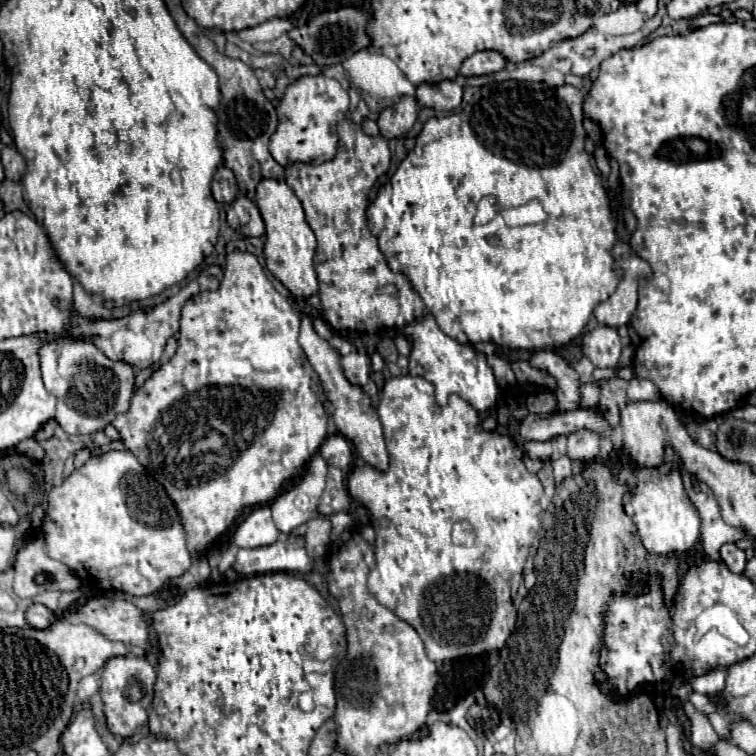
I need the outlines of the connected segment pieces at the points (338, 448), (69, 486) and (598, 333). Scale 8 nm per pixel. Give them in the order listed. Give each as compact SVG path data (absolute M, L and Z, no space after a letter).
M330 435L320 447L320 455L328 461L328 465L336 465L346 473L352 469L352 463L354 463L352 447L344 437L338 439L336 435Z
M108 451L86 461L62 485L48 495L48 509L42 523L48 555L68 565L82 585L98 589L116 589L128 595L150 595L172 577L180 577L192 563L186 549L184 527L176 505L160 483L146 475L132 451Z
M598 325L592 333L584 335L582 351L594 363L594 367L610 367L618 365L623 344L614 327Z

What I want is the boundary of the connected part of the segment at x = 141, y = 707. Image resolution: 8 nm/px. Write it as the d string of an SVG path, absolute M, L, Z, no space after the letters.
M112 657L102 667L102 683L100 683L100 697L104 703L106 725L114 735L132 737L146 721L148 709L152 707L154 697L154 681L156 669L144 657Z

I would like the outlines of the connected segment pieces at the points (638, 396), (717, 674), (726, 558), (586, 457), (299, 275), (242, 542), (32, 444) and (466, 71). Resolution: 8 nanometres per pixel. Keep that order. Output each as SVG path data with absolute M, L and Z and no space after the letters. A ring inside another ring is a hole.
M630 379L628 383L628 401L658 401L660 391L648 379Z
M716 667L716 669L710 669L710 671L704 673L704 675L688 677L688 683L692 685L694 691L704 693L704 695L708 695L712 701L716 701L718 695L722 693L722 689L724 689L724 669Z
M726 543L724 547L720 547L720 557L726 563L726 567L732 573L744 573L746 567L746 555L742 549L738 549L734 543Z
M588 429L576 431L568 435L568 457L572 461L582 461L582 463L592 463L600 457L600 437Z
M262 179L256 187L254 201L266 223L266 245L264 245L266 267L274 273L276 279L282 281L284 287L288 287L294 293L296 299L316 293L318 281L316 281L316 271L312 261L316 251L316 237L310 225L306 223L300 199L286 183L276 179Z
M268 505L250 511L250 515L238 525L234 533L234 543L246 549L272 545L276 539L278 539L278 529L272 521Z
M26 439L26 441L22 441L22 443L18 445L18 451L20 451L20 453L26 453L26 455L32 457L32 459L42 459L42 457L44 457L42 447L40 447L34 439Z
M478 51L462 63L460 73L464 77L476 77L476 75L490 75L502 71L504 67L506 67L506 59L498 51Z

